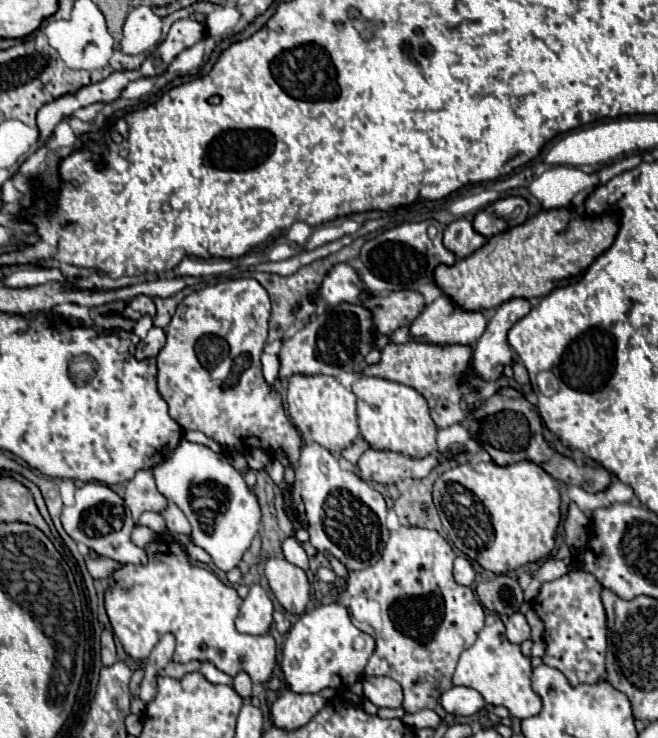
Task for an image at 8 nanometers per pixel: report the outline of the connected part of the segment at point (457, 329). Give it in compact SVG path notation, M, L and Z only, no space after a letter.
M439 296L433 304L423 308L423 312L411 322L409 326L409 336L415 342L427 342L427 344L439 344L439 346L451 346L451 344L465 344L473 346L475 340L483 334L487 326L485 314L483 312L465 312L459 306L455 306L447 296Z

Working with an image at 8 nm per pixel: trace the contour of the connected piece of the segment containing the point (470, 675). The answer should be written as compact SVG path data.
M489 614L485 618L485 628L479 632L475 644L461 654L457 662L457 670L453 674L453 684L475 688L485 698L487 704L493 704L493 706L501 704L511 712L511 716L523 720L539 714L541 710L541 700L531 690L529 678L531 678L529 658L521 654L517 644L511 644L507 640L501 618L497 614Z

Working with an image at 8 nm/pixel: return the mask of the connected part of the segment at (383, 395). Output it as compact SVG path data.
M373 376L357 378L351 390L357 396L357 416L361 436L369 442L371 448L399 452L409 458L425 458L437 452L435 442L437 428L429 416L427 400L417 390L399 382Z

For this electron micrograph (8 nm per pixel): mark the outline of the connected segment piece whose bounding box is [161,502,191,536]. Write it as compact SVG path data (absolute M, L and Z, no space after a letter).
M169 502L167 510L165 510L165 512L161 512L161 516L165 518L167 528L169 528L171 532L185 534L185 536L189 536L189 534L191 534L191 524L187 522L187 518L183 516L183 512L179 512L179 508L177 508L175 504L171 504L171 502Z

